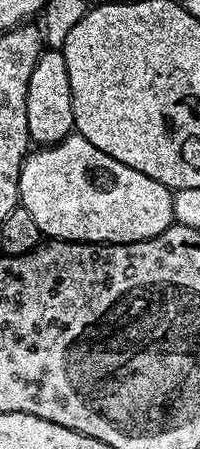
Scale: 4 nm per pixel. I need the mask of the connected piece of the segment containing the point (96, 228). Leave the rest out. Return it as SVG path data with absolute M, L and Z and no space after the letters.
M74 132L54 146L35 148L28 153L19 173L19 201L31 213L40 232L61 242L146 242L175 222L173 191L168 186L121 164L121 160L113 160L113 156L105 156L101 148L93 148L89 140Z

